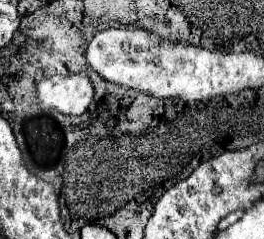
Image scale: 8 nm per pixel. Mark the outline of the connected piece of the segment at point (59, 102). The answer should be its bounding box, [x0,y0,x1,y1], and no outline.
[37,73,93,115]

